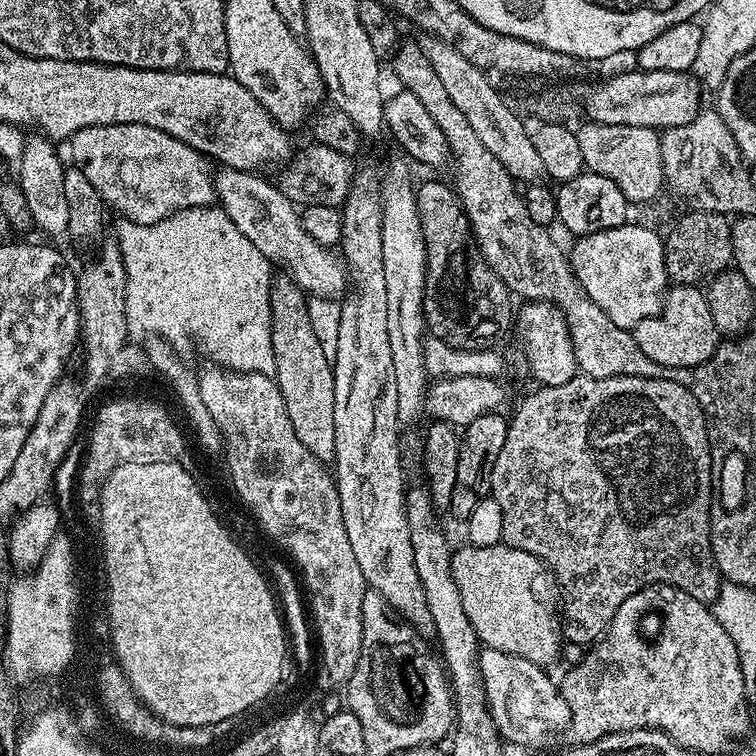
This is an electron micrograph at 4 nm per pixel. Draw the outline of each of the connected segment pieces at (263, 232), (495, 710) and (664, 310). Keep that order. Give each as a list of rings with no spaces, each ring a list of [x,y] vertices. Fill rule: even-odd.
[[[221,167],[214,176],[219,207],[223,208],[230,222],[234,222],[234,226],[258,246],[267,260],[291,276],[305,293],[325,298],[343,297],[350,284],[343,259],[331,247],[320,245],[306,232],[297,205],[285,198],[273,181],[271,184],[262,177],[254,172]]]
[[[493,648],[481,649],[477,662],[491,718],[503,741],[540,746],[550,734],[567,731],[572,720],[570,708],[560,694],[559,685],[552,682],[541,665]]]
[[[677,284],[669,287],[657,316],[638,322],[634,329],[638,350],[664,368],[696,368],[716,352],[718,333],[710,318],[708,297],[699,287]]]

